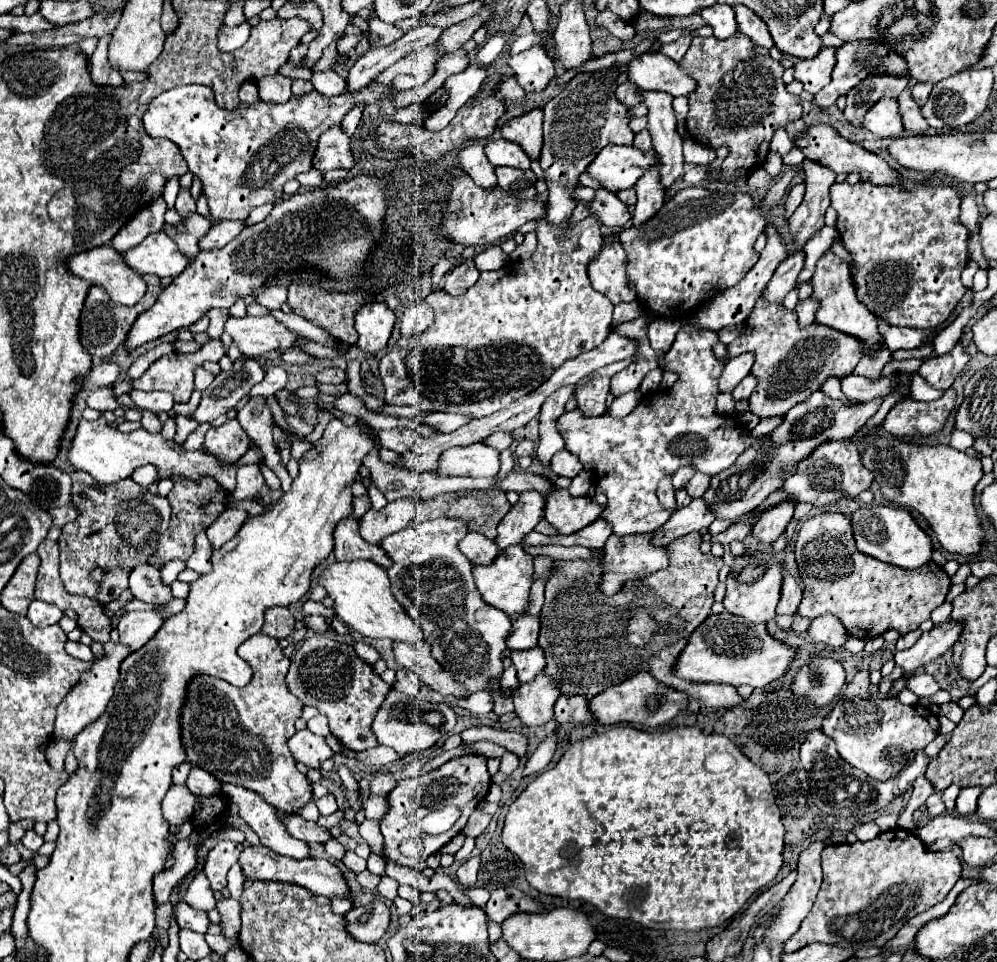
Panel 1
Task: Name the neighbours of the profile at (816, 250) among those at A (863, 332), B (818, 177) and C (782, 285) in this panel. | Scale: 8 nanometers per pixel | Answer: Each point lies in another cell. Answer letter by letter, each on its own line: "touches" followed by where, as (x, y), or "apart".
A: touches (816, 262)
B: touches (810, 237)
C: touches (803, 267)

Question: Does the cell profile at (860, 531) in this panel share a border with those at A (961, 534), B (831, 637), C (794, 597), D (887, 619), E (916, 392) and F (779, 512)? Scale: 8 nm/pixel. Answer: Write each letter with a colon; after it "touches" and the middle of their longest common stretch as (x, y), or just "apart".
A: touches (898, 505)
B: apart
C: apart
D: touches (875, 557)
E: apart
F: apart

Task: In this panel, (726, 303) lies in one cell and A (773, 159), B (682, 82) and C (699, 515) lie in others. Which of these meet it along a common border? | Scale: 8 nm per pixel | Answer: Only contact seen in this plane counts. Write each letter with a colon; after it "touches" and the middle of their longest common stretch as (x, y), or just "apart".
A: apart
B: apart
C: apart

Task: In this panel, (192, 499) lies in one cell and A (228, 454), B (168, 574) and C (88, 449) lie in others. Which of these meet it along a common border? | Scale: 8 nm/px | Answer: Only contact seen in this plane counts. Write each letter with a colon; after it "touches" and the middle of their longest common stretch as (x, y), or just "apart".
A: apart
B: touches (171, 561)
C: touches (208, 476)

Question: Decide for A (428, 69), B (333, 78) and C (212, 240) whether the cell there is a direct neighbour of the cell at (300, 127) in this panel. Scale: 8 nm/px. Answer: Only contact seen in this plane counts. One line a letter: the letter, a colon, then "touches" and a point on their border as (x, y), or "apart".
A: touches (399, 75)
B: touches (327, 95)
C: touches (232, 220)

